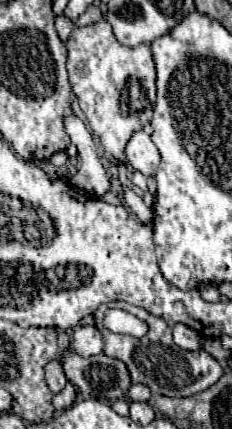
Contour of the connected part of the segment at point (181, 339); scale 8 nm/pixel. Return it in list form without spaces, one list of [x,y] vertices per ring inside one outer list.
[[[175,325],[173,327],[173,341],[181,347],[181,349],[201,349],[201,337],[189,329],[187,325]]]

